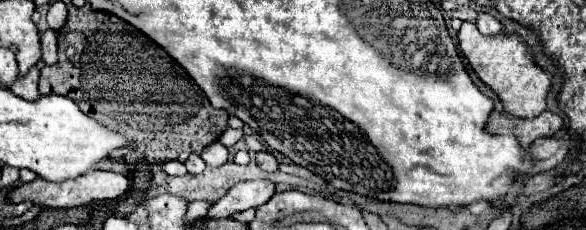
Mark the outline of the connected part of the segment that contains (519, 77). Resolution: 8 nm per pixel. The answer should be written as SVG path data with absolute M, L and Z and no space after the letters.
M462 22L456 38L458 48L466 56L470 68L502 100L506 116L534 118L546 110L546 96L550 92L552 76L534 64L520 36L514 36L506 30L500 36L482 36L476 26L464 26Z

